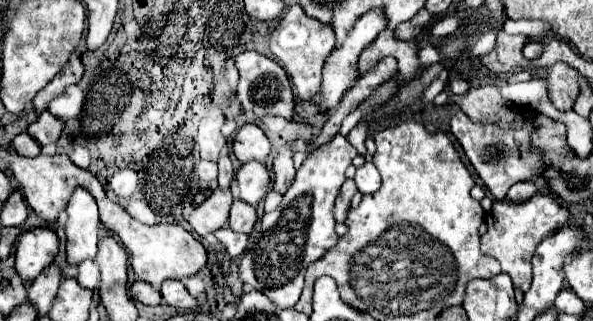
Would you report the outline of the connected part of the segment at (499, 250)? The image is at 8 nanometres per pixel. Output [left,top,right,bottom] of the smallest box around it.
[481,193,569,293]

